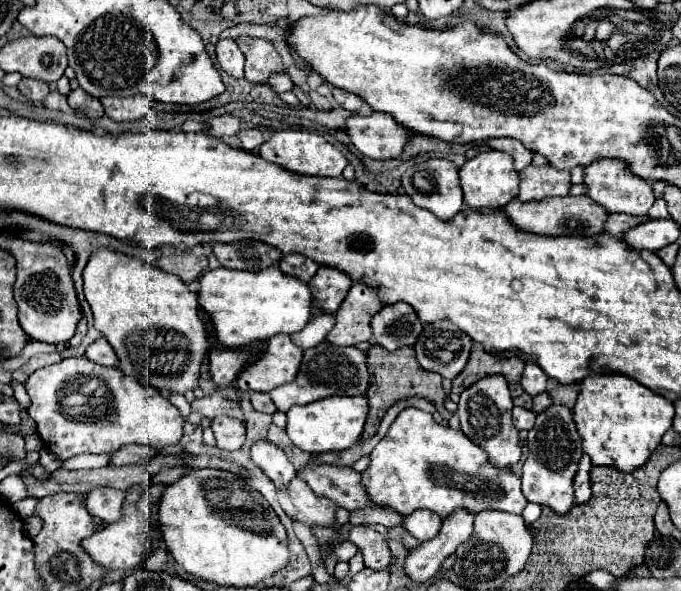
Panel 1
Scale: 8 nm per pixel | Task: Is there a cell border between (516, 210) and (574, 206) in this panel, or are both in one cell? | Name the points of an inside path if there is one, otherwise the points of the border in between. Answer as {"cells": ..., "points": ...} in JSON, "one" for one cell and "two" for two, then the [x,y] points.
{"cells":"one","points":[[544,214]]}

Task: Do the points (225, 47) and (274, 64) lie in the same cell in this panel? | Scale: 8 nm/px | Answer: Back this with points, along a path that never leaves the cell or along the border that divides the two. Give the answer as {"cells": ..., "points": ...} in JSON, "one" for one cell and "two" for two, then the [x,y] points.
{"cells":"two","points":[[235,40],[237,42],[237,45],[239,46],[239,49],[243,52],[245,58],[244,76]]}

